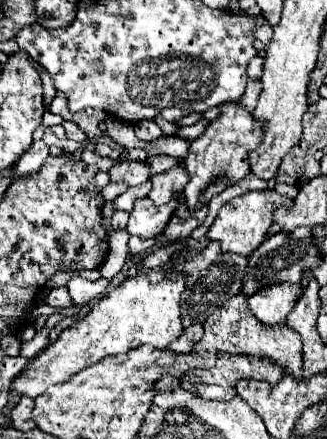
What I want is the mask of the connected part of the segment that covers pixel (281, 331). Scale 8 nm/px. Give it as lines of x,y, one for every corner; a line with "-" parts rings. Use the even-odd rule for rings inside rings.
243,293
231,297
223,307
219,307
207,321
205,321
205,335
197,343
195,351
229,351
229,353
241,353
241,355
265,355
277,361
283,369
283,373
291,373
295,379
303,373
303,357
301,357
301,335
293,331
289,325
265,325
259,319
251,315
251,309
247,305
247,297

